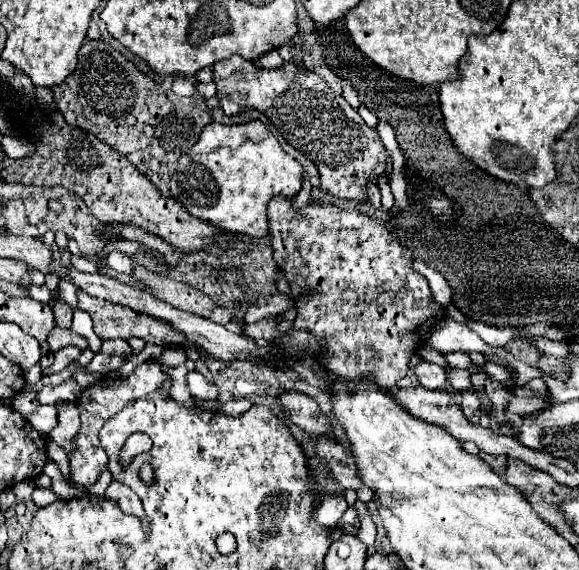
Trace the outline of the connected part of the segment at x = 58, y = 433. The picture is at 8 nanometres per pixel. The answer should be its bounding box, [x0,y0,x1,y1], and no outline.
[51,403,79,455]

